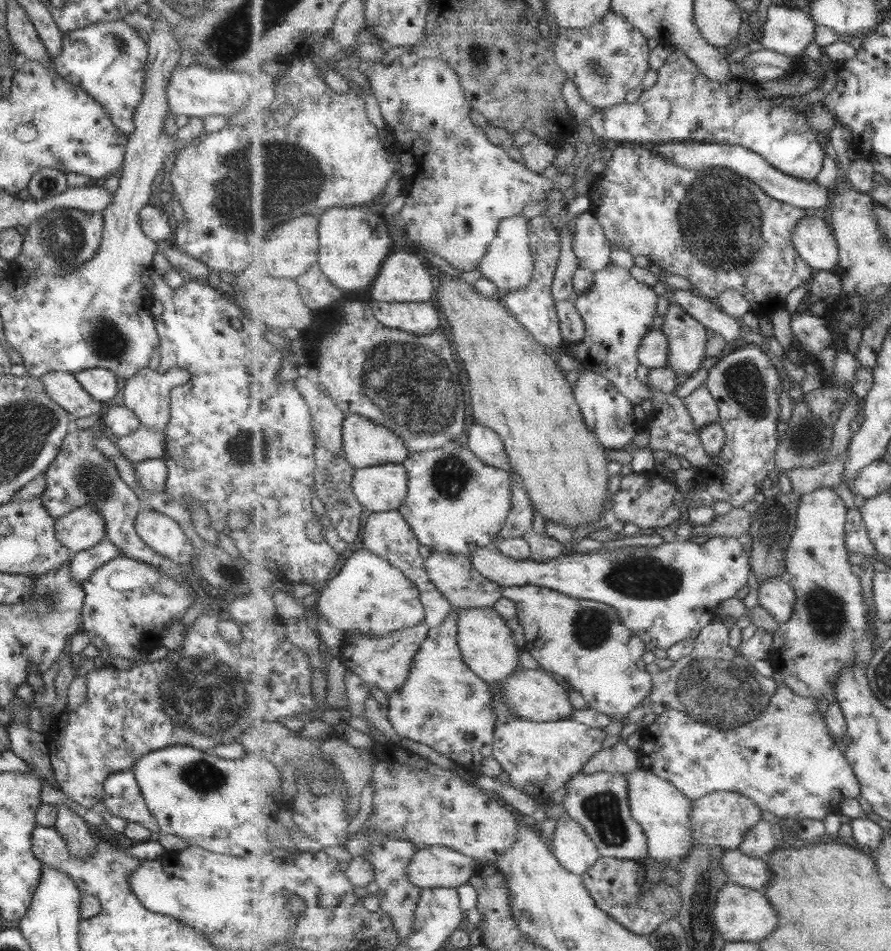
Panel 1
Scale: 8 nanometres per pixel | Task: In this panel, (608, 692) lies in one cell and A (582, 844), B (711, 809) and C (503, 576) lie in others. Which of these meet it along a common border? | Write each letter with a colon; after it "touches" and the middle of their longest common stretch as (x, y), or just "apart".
A: apart
B: apart
C: touches (585, 599)

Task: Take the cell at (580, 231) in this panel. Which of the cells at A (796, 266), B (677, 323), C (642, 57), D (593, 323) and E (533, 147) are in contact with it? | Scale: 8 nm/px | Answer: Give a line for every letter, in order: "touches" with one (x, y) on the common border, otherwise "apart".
A: touches (600, 224)
B: apart
C: apart
D: touches (602, 269)
E: apart

